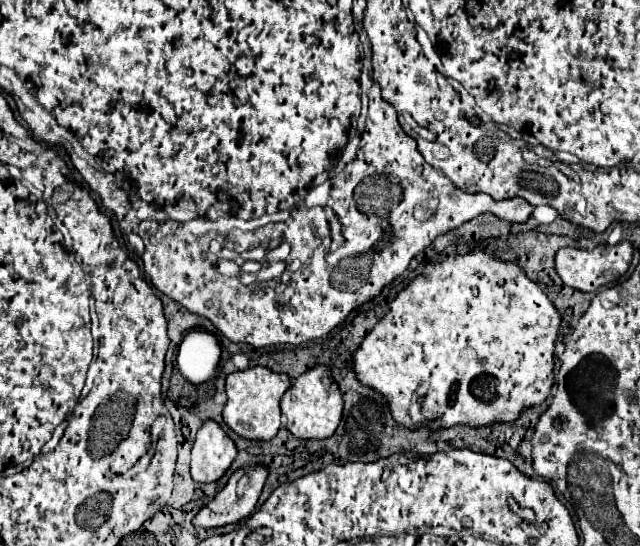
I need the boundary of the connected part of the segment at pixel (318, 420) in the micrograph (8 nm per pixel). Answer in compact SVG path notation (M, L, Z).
M318 365L298 379L292 381L292 387L284 393L280 409L286 417L286 429L298 437L298 439L326 439L332 435L340 423L342 417L342 395L336 383L332 383L332 377L328 375L328 367Z

